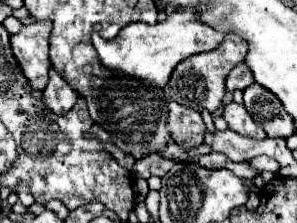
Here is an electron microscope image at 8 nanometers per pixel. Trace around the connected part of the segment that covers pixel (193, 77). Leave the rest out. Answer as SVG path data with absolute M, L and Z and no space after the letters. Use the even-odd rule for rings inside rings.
M226 33L224 41L222 41L222 45L218 45L218 49L212 49L210 53L200 53L200 55L188 57L186 61L180 61L176 65L176 69L170 77L170 83L168 83L168 95L174 101L178 101L180 105L192 107L196 111L208 109L210 113L214 113L222 105L222 97L226 93L224 81L226 81L230 69L234 65L242 63L246 53L248 53L246 41L234 33Z

